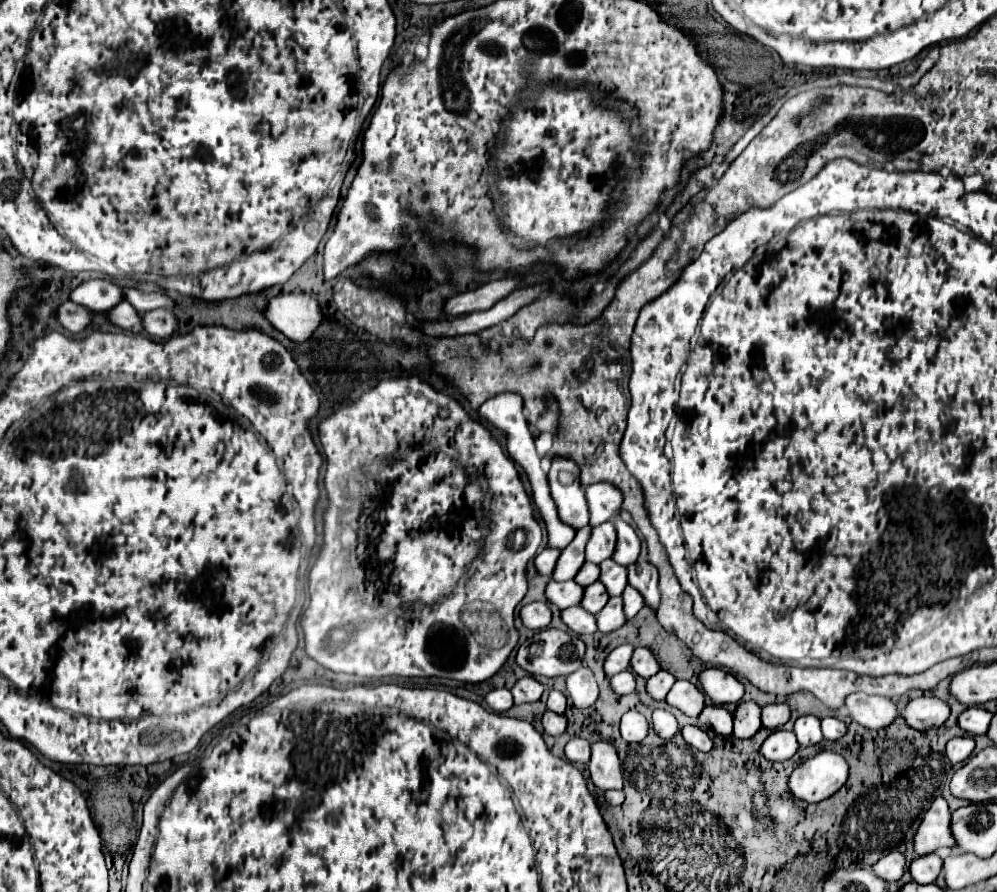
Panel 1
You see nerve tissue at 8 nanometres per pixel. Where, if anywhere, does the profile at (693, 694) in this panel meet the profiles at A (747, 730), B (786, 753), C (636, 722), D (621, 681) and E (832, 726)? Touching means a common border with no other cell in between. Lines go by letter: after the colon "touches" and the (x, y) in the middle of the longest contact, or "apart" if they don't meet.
A: apart
B: apart
C: apart
D: apart
E: apart

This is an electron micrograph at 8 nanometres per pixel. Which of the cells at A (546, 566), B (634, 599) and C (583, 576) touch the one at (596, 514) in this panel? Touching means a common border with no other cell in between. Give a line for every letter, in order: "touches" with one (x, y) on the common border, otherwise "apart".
A: apart
B: apart
C: apart

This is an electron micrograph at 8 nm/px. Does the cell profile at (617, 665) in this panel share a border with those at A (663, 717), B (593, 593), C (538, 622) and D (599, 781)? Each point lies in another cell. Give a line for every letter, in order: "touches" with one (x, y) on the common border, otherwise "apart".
A: apart
B: apart
C: apart
D: apart

